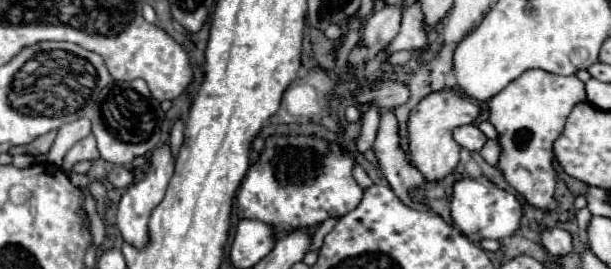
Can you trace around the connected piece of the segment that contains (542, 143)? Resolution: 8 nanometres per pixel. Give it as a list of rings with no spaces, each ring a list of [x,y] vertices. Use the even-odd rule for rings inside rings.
[[[530,69],[518,81],[512,81],[502,93],[488,101],[490,123],[500,133],[500,169],[506,181],[524,195],[524,199],[538,209],[554,209],[554,153],[552,145],[564,129],[570,109],[586,99],[584,83],[576,75],[552,75],[544,69]]]

